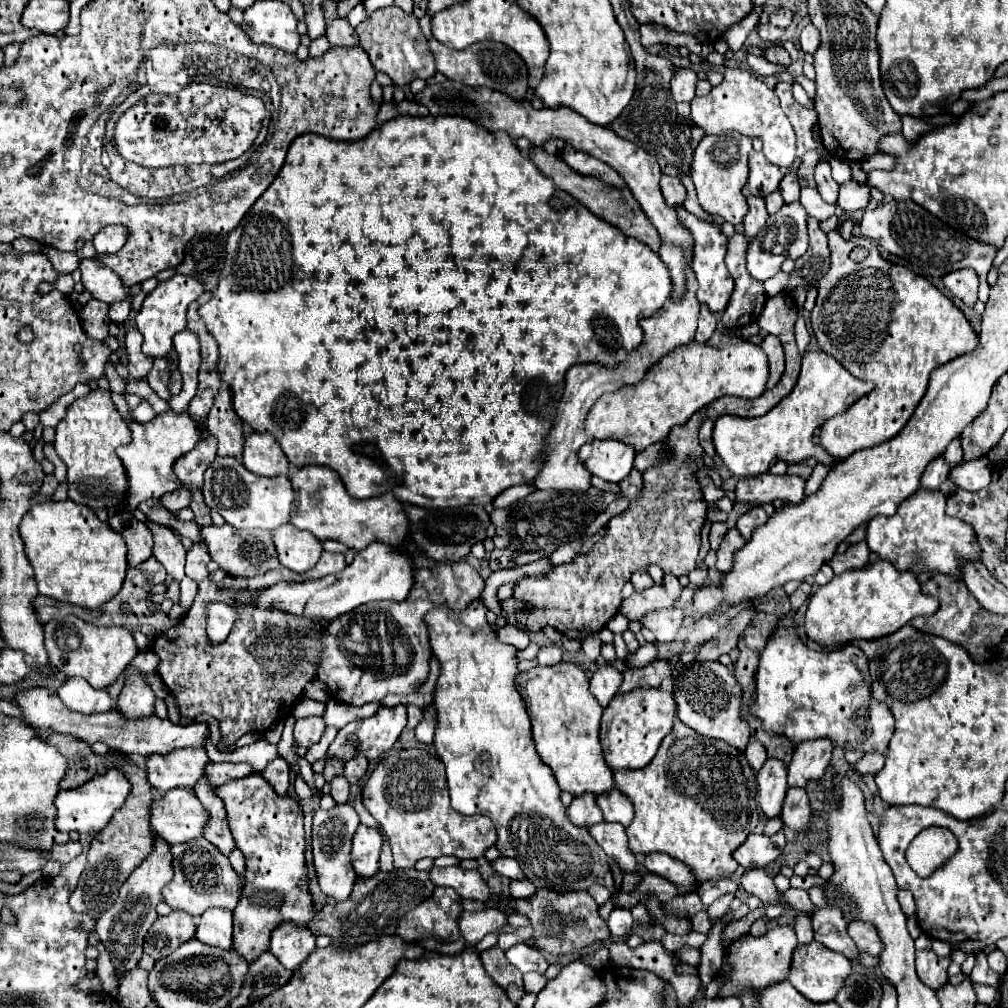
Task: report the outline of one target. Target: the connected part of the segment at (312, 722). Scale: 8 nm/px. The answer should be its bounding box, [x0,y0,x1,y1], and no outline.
[294,716,326,748]

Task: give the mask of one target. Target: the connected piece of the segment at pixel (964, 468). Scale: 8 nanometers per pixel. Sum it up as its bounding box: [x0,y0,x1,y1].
[950,458,992,490]

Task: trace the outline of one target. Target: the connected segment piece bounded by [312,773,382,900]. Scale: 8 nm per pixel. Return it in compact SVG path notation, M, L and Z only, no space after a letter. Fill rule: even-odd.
M366 773L358 781L358 791L352 804L338 804L332 810L316 810L316 814L314 814L312 854L314 854L314 864L316 864L316 876L318 876L318 884L320 884L322 892L334 900L346 900L352 892L354 882L358 880L356 872L352 870L352 862L350 862L350 844L352 844L352 834L354 834L356 826L361 822L365 825L372 825L379 832L382 829L380 823L372 817L362 803L361 792L368 779L369 773ZM358 816L360 820L358 820Z

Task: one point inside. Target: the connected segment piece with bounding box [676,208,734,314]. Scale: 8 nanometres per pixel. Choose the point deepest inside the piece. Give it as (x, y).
(714, 285)

